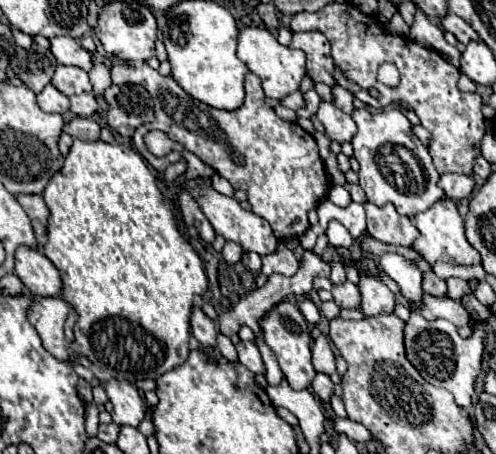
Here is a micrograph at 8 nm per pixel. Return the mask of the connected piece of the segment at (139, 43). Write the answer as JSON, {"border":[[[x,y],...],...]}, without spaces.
{"border":[[[111,1],[99,11],[99,25],[95,29],[105,51],[133,63],[145,63],[155,57],[155,39],[157,39],[157,21],[147,5],[137,1]]]}

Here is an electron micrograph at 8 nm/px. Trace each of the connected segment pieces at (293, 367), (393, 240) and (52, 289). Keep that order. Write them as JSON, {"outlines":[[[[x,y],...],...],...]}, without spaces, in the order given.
{"outlines":[[[[289,301],[277,303],[277,307],[267,317],[261,319],[261,327],[265,331],[265,343],[273,349],[273,353],[275,353],[275,357],[281,365],[281,371],[287,377],[289,385],[295,391],[309,389],[311,381],[315,377],[315,369],[311,365],[311,335],[309,335],[307,321],[303,319],[297,305],[293,305]]],[[[365,203],[367,209],[367,233],[375,239],[389,245],[411,247],[419,237],[417,227],[409,217],[401,217],[393,205],[375,207],[373,203]]],[[[19,247],[15,251],[15,275],[21,279],[25,289],[37,297],[59,297],[61,277],[55,265],[35,249]]]]}

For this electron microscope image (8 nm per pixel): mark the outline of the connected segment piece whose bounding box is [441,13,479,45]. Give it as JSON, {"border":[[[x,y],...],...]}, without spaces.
{"border":[[[449,13],[449,15],[445,15],[443,19],[441,19],[441,27],[443,27],[443,31],[449,31],[449,33],[453,33],[463,45],[467,45],[469,43],[469,39],[475,39],[475,41],[479,41],[479,35],[461,19],[461,17],[457,17],[455,13]]]}

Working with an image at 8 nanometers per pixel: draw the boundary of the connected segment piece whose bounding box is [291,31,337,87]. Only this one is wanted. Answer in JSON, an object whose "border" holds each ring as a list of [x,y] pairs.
{"border":[[[309,31],[309,33],[293,33],[291,47],[305,51],[307,55],[307,75],[313,81],[325,83],[329,87],[337,85],[333,77],[333,57],[331,57],[331,43],[329,39],[319,33],[319,31]]]}

